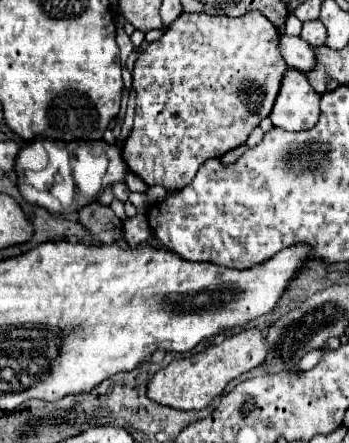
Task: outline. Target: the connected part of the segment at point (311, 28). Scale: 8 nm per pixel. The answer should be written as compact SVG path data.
M313 20L313 22L305 22L303 30L301 30L301 38L307 40L313 48L323 46L325 38L327 38L327 28L321 24L321 20Z

